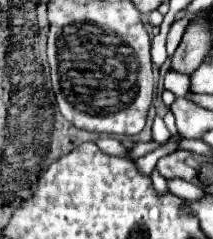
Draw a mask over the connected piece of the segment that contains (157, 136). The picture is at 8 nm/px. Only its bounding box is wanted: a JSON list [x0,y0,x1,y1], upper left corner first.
[153,116,171,144]

